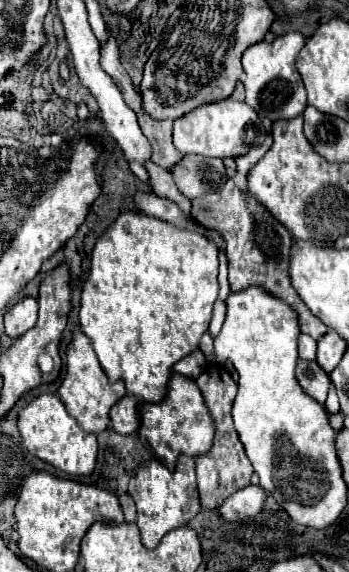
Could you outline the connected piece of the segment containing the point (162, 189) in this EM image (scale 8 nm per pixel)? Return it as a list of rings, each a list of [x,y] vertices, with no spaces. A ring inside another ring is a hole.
[[[150,163],[148,167],[146,167],[146,171],[150,173],[150,179],[152,179],[152,189],[154,189],[154,193],[158,193],[158,195],[162,195],[162,197],[168,197],[168,199],[172,199],[180,209],[182,209],[182,213],[190,219],[194,219],[192,217],[192,213],[190,213],[190,207],[192,207],[192,203],[178,191],[178,187],[176,187],[176,183],[174,183],[174,179],[172,179],[172,175],[166,171],[166,169],[162,169],[162,167],[158,167],[156,163]]]

